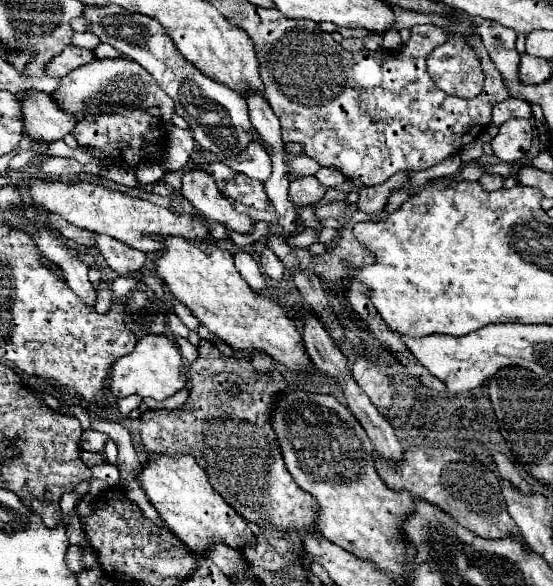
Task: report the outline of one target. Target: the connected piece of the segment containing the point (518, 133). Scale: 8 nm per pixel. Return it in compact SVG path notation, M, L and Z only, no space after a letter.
M507 120L505 124L499 126L499 132L495 140L491 142L493 154L501 162L517 162L523 160L531 148L533 140L533 126L529 120Z

